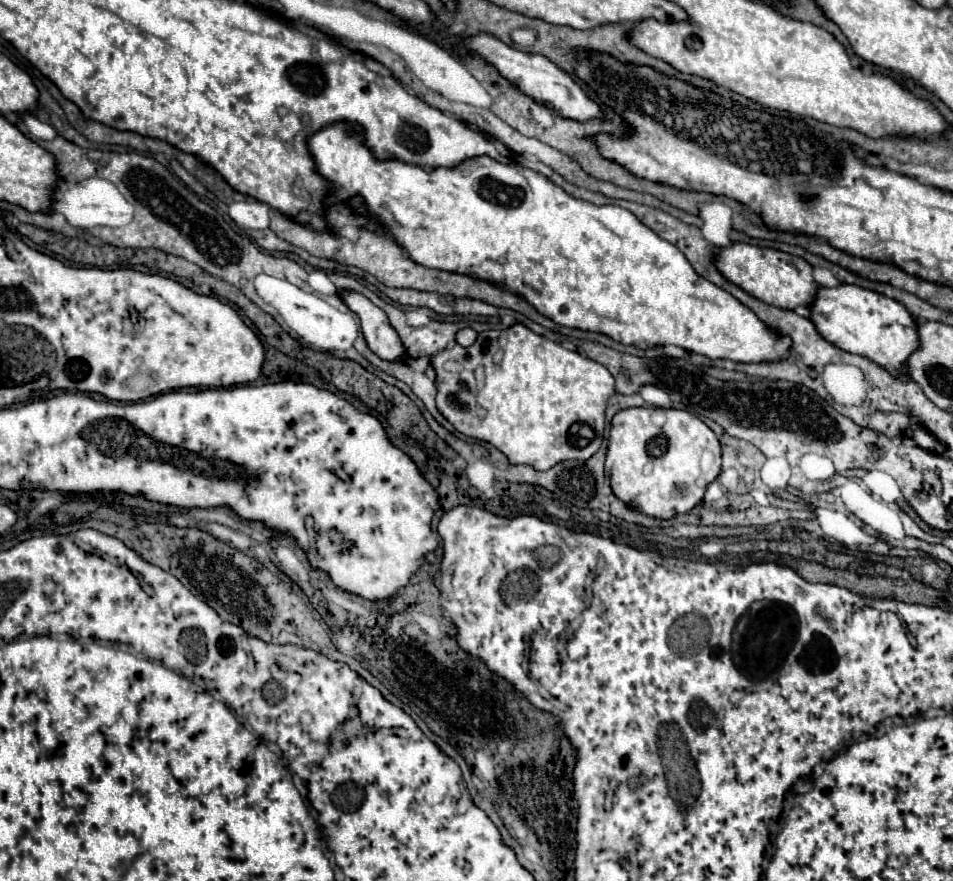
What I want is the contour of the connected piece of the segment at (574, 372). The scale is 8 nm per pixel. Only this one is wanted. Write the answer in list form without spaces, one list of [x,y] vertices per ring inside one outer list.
[[[513,324],[505,330],[487,330],[487,332],[481,332],[475,340],[475,344],[463,348],[459,344],[455,344],[453,348],[445,348],[441,352],[437,352],[435,356],[431,356],[431,364],[437,372],[437,408],[439,412],[455,426],[455,430],[459,430],[461,434],[465,436],[471,436],[471,438],[477,438],[477,440],[485,440],[489,444],[493,444],[495,448],[499,448],[511,464],[529,464],[537,470],[549,470],[551,466],[555,466],[557,462],[561,460],[587,460],[591,458],[601,442],[603,442],[603,430],[605,430],[605,406],[607,406],[607,400],[609,396],[615,392],[615,380],[613,376],[609,374],[609,370],[605,366],[601,366],[599,362],[593,362],[591,358],[585,358],[577,352],[571,352],[571,350],[565,350],[561,348],[559,344],[531,332],[527,326],[523,324]]]

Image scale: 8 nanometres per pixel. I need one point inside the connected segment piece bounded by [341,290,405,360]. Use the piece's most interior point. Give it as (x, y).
(380, 337)

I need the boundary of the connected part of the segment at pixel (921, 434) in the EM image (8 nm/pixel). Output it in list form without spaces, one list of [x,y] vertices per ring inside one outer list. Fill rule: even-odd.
[[[913,428],[913,430],[911,430],[911,438],[913,438],[915,444],[921,446],[921,448],[933,448],[933,446],[935,446],[935,438],[933,438],[925,428]]]

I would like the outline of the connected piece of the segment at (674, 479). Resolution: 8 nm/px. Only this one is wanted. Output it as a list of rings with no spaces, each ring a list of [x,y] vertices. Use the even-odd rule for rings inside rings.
[[[625,408],[625,410],[619,410],[613,416],[613,420],[611,420],[611,432],[609,432],[607,460],[605,460],[605,474],[609,478],[613,494],[619,500],[623,500],[627,506],[639,508],[643,514],[653,516],[653,518],[673,518],[675,514],[685,514],[695,504],[699,504],[703,500],[707,484],[711,484],[719,476],[719,472],[721,472],[721,446],[719,446],[719,440],[713,434],[713,430],[705,422],[701,422],[697,416],[693,416],[691,412],[687,412],[687,410],[675,410],[675,408]]]

